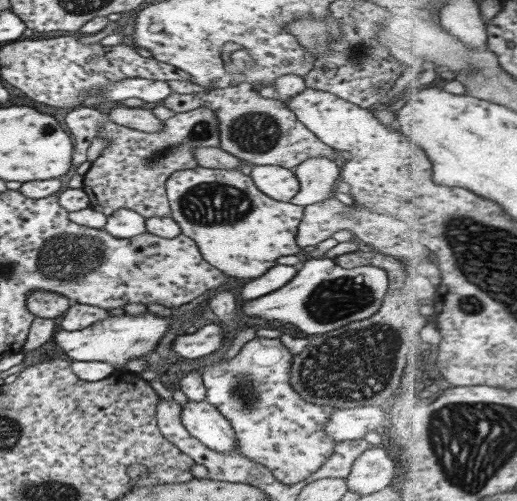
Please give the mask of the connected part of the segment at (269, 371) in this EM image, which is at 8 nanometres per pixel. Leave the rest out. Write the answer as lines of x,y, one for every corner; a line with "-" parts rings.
255,337
251,339
249,343
245,344
235,357
225,362
215,361
215,363
206,365
203,373
200,374
206,389
205,399
211,403
211,405
214,405
221,412
221,415
225,417
225,419
229,420
232,429
235,431
235,436
238,440
238,449
235,451
235,454
247,457
255,463
265,465
265,467
273,472
273,476
275,476
277,480
285,484
296,484
300,481
307,481
311,474
315,473
319,470
321,465
326,463
326,460
329,458
329,455
332,455
332,451
337,443
333,442
324,432
324,427
326,427
329,418
331,418
331,414
335,412
335,407
329,407
327,405
317,406
313,403
307,403
307,401
305,401
305,399
303,399
303,397
301,397
295,389
293,389
293,386
290,384
290,371
292,363
293,355
291,351
289,351
289,349
281,343
281,339

